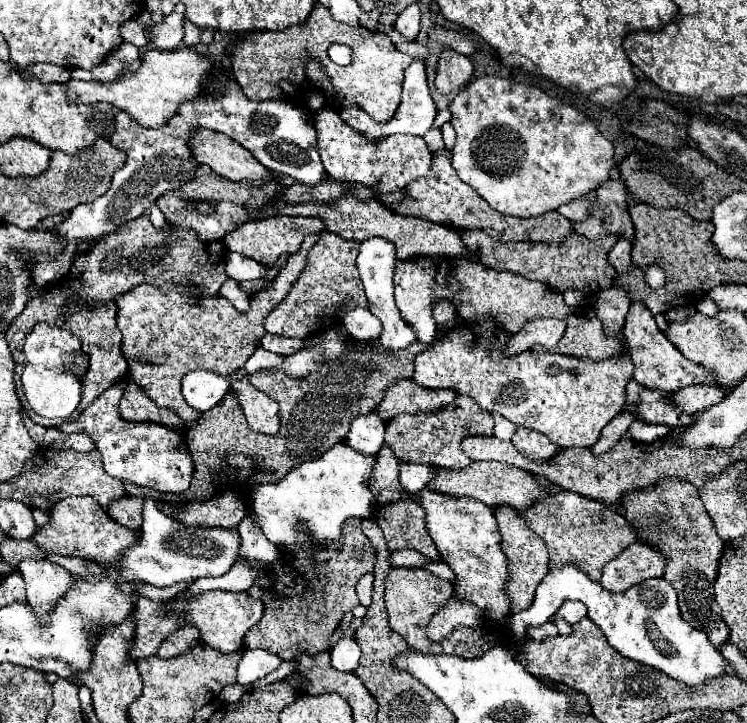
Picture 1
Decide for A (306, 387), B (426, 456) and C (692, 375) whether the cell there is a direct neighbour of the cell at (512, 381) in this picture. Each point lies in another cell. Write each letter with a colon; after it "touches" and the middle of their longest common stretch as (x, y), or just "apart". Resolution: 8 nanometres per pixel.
A: touches (414, 359)
B: touches (475, 401)
C: touches (626, 341)

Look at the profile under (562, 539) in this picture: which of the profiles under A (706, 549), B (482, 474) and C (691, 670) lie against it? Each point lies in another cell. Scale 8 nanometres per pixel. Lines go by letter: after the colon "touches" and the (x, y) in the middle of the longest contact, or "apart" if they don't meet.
A: touches (629, 522)
B: touches (534, 502)
C: touches (579, 569)

